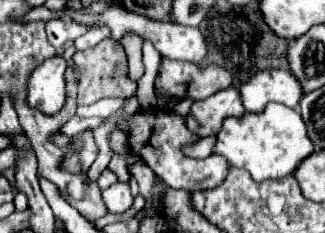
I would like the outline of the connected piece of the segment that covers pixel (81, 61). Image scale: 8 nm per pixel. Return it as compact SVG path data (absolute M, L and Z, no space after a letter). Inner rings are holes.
M105 39L95 47L85 49L85 51L77 51L73 61L81 69L79 93L77 93L79 105L91 105L103 97L131 97L131 95L135 95L137 85L135 85L135 81L131 81L127 77L127 57L120 44Z

